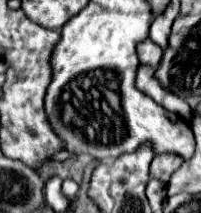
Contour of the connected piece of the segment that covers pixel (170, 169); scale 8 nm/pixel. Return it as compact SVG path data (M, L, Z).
M162 153L158 157L154 157L152 165L150 165L150 177L160 179L162 183L168 183L170 175L182 165L182 157L174 155L174 153Z

